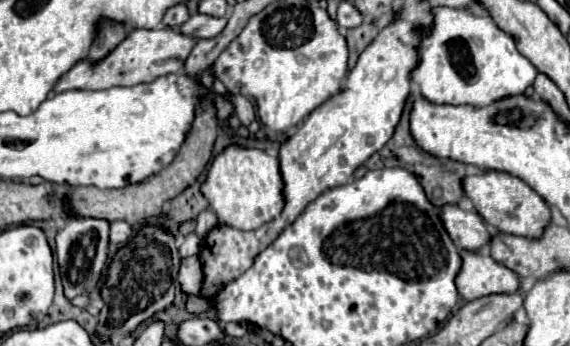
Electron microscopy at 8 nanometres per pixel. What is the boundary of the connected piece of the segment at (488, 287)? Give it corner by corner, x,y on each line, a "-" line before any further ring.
459,251
459,255
461,255
461,271
455,277
455,287
465,301
491,293
515,293
521,287
521,279
511,269
497,263
491,255
483,255
481,251

